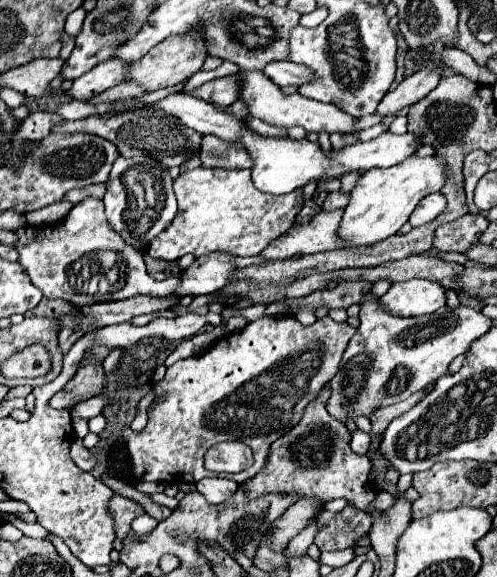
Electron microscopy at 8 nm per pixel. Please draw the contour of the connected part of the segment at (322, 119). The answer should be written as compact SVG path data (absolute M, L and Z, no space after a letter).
M247 71L247 73L239 73L241 77L241 89L243 95L241 99L249 105L249 113L269 125L279 125L279 127L303 127L307 133L321 133L327 131L331 133L353 133L357 135L359 131L355 129L357 119L353 115L347 115L345 111L341 111L339 107L331 105L331 103L321 103L315 99L307 99L299 93L293 95L283 95L281 89L263 75L263 71Z

